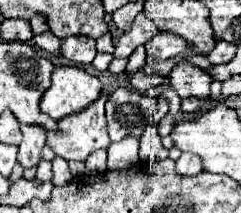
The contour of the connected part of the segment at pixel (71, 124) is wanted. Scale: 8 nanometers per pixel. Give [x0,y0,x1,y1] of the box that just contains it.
[47,94,111,162]

